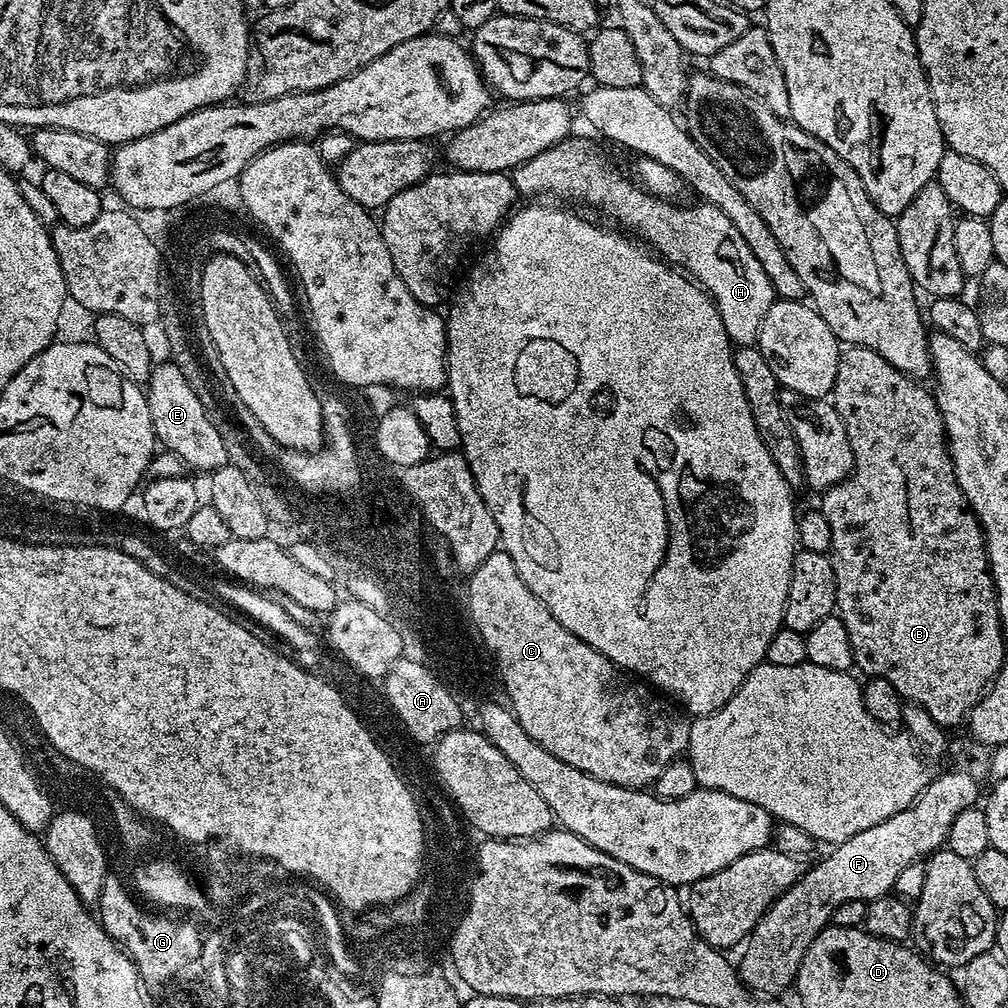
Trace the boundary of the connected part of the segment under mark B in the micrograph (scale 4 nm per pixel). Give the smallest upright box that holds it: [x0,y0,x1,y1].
[818,346,1006,728]

